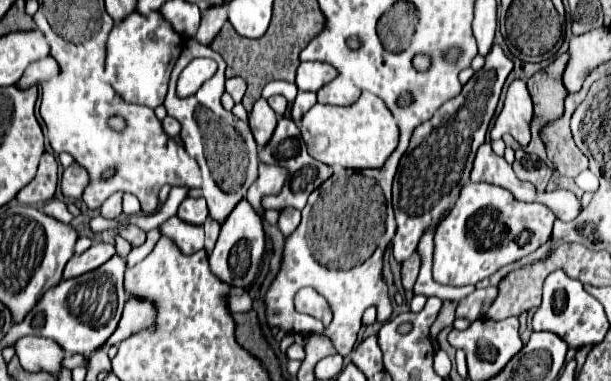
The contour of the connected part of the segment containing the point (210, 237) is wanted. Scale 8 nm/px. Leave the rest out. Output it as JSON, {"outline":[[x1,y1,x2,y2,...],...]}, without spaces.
{"outline":[[209,217,207,221,205,221,205,251,209,253,213,247,215,247,215,241,217,241,217,235,219,235,219,223,213,219,213,217]]}

